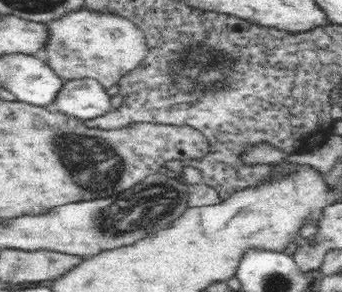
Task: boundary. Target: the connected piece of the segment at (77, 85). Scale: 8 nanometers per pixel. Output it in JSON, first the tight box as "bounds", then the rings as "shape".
{"bounds":[51,77,113,119],"shape":[[[75,77],[64,81],[51,108],[72,118],[95,119],[113,109],[105,90],[95,79]]]}

